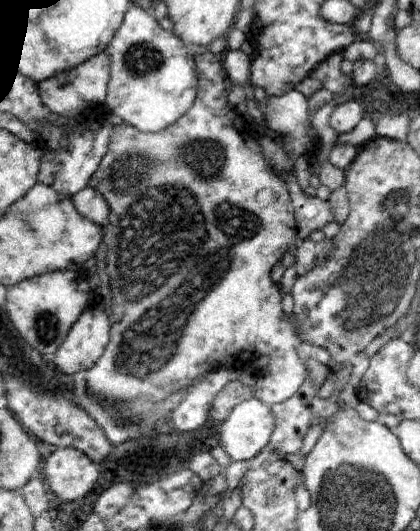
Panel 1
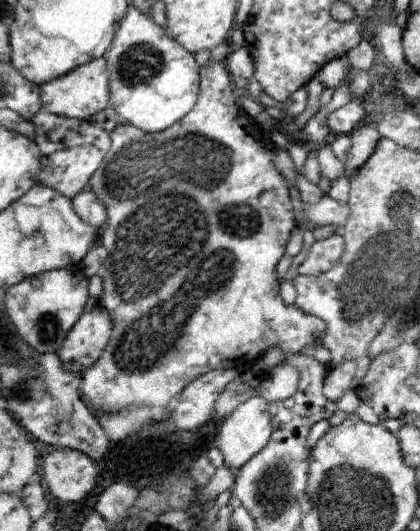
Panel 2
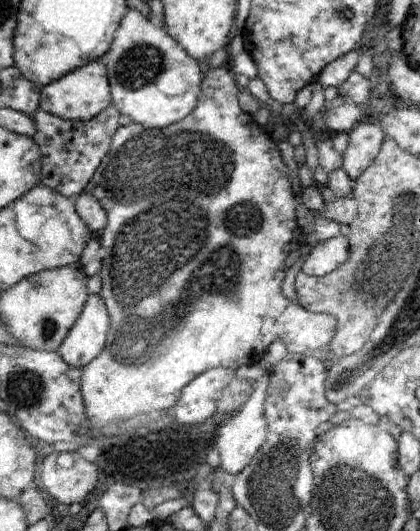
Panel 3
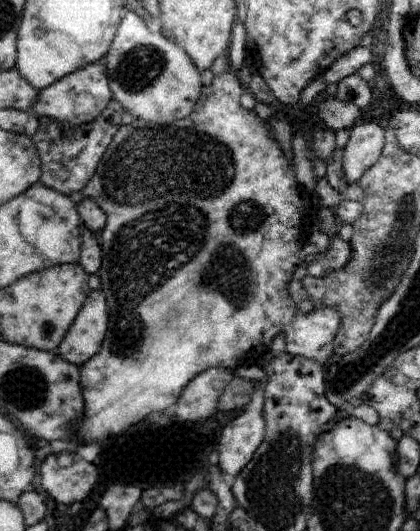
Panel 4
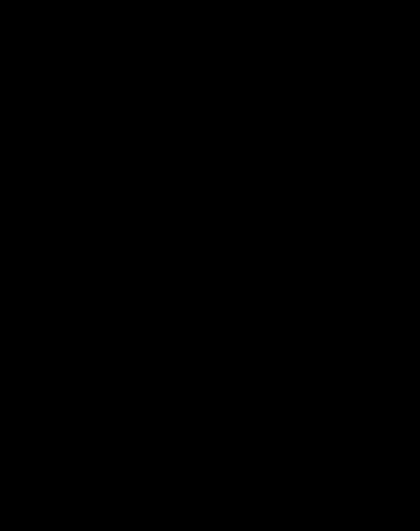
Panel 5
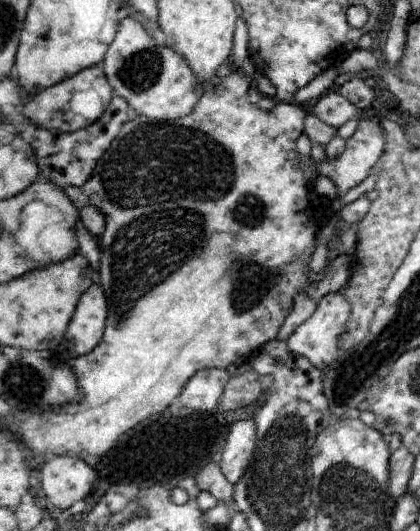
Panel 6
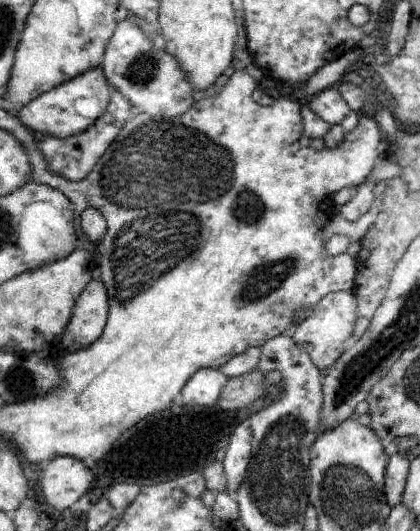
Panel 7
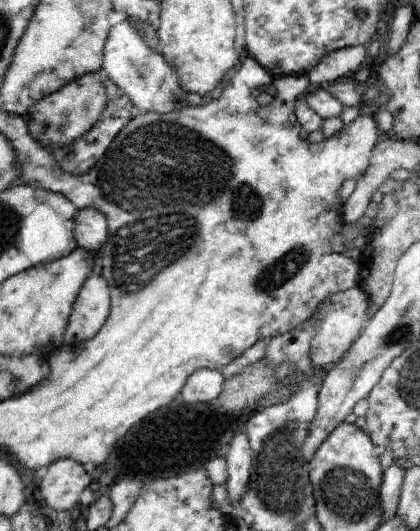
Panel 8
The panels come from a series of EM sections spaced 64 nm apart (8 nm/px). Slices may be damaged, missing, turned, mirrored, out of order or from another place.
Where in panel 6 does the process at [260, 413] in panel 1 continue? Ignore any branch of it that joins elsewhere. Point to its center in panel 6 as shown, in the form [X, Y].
[236, 458]

